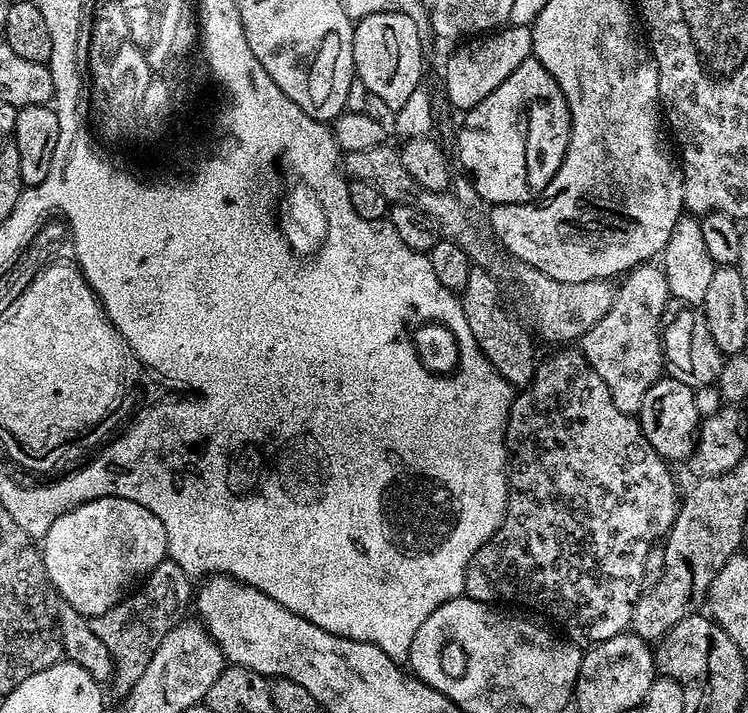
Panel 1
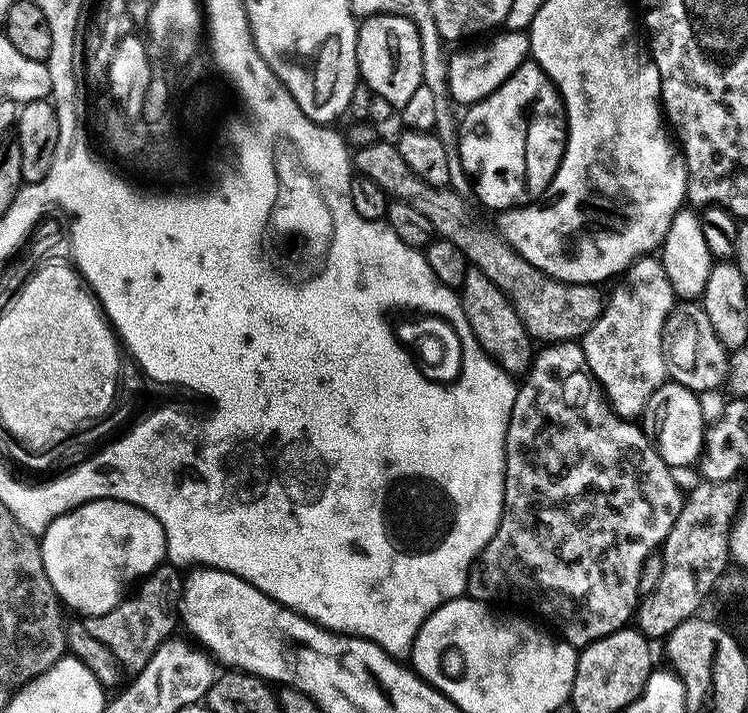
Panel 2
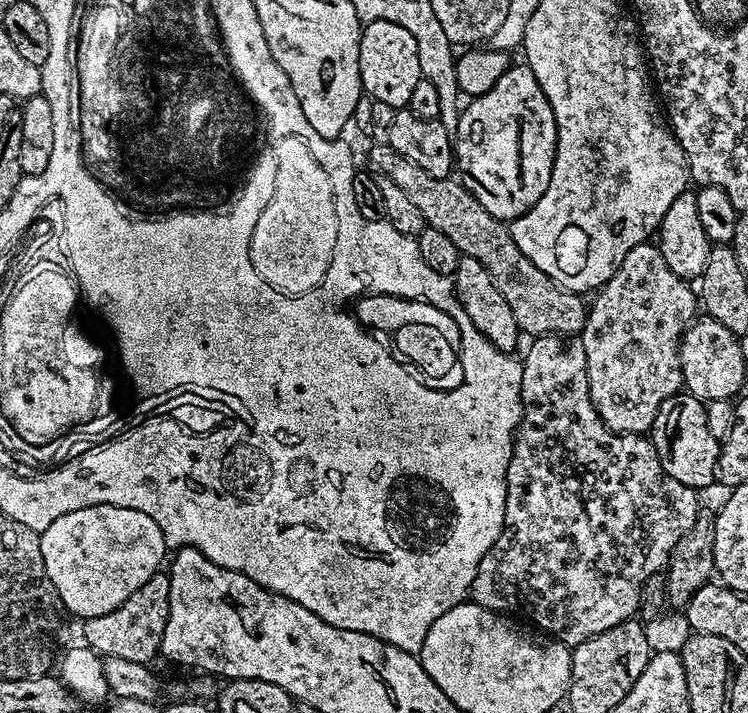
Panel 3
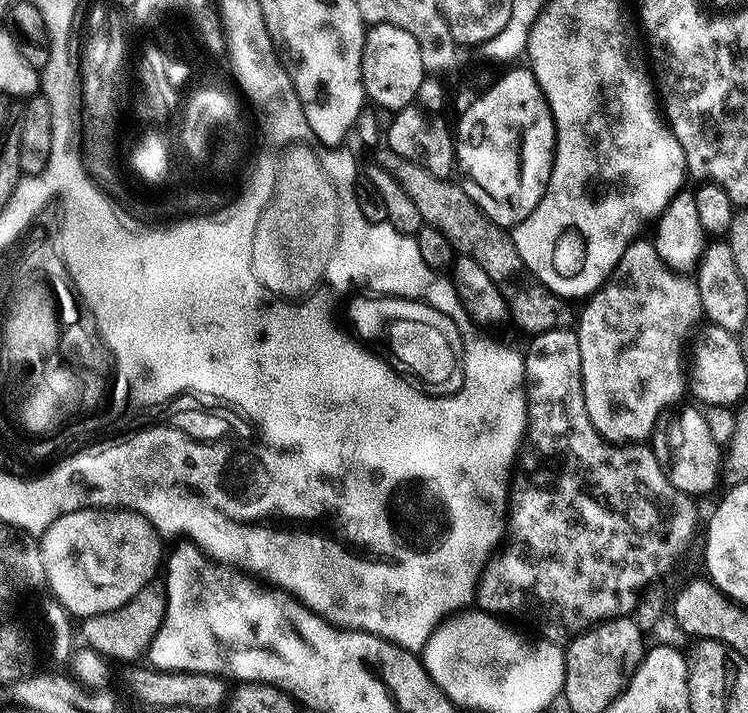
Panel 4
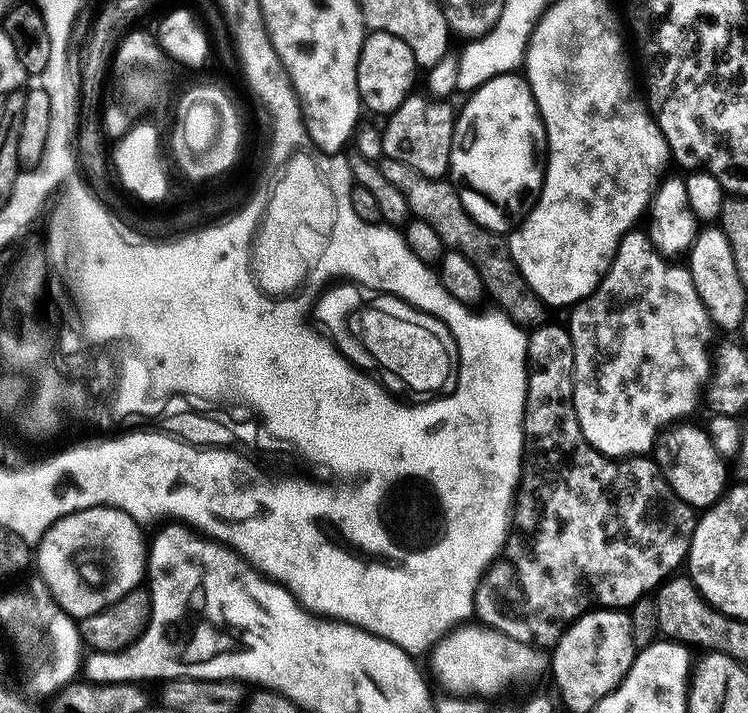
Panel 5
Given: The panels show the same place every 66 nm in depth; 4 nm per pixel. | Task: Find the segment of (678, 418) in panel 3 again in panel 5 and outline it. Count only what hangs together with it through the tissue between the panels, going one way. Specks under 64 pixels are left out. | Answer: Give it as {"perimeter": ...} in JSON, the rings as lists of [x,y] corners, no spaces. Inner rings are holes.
{"perimeter":[[[690,422],[673,427],[662,438],[663,443],[666,442],[672,447],[672,465],[666,468],[668,485],[674,490],[674,494],[678,494],[678,498],[682,498],[682,502],[686,502],[693,510],[707,510],[720,501],[729,487],[728,468],[724,465],[727,463],[725,457],[718,454],[708,432],[703,427],[694,428],[688,423]]]}

